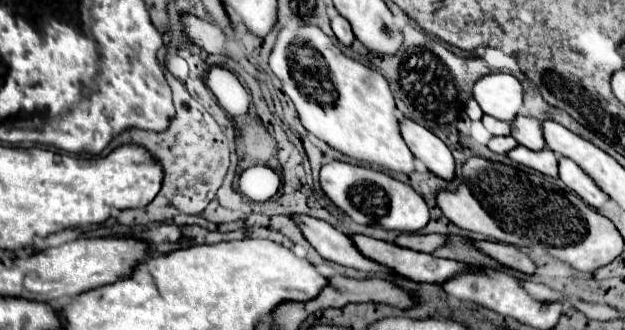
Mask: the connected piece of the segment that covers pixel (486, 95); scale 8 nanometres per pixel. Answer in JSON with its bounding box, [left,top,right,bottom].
[473,74,523,122]

